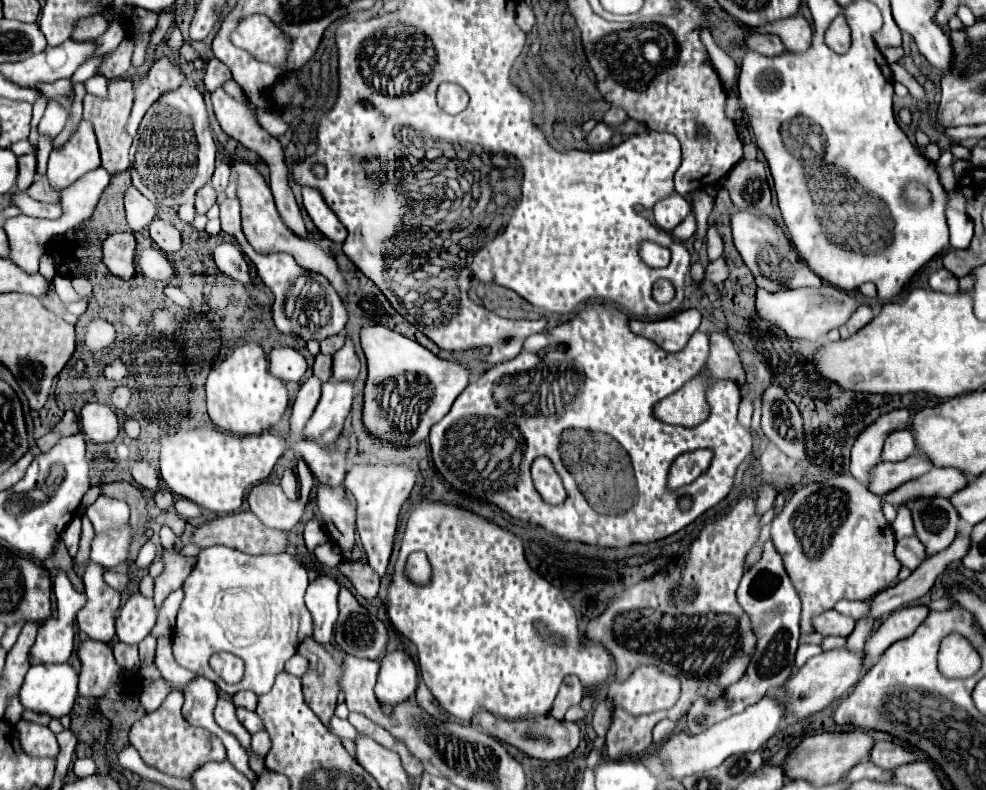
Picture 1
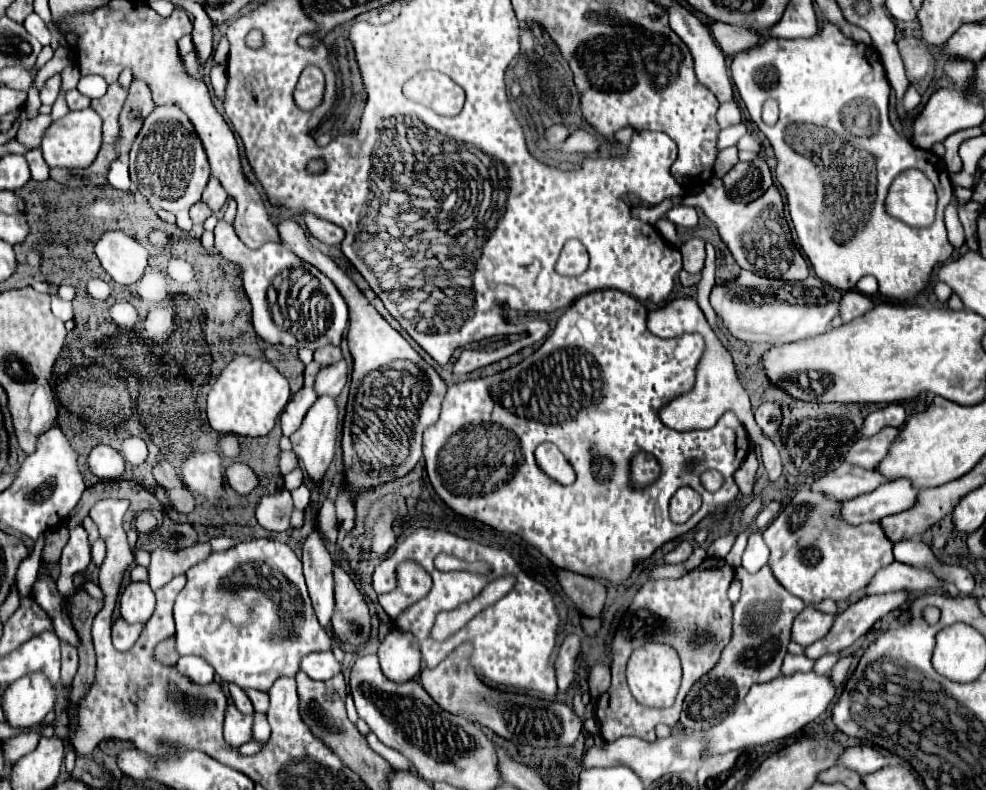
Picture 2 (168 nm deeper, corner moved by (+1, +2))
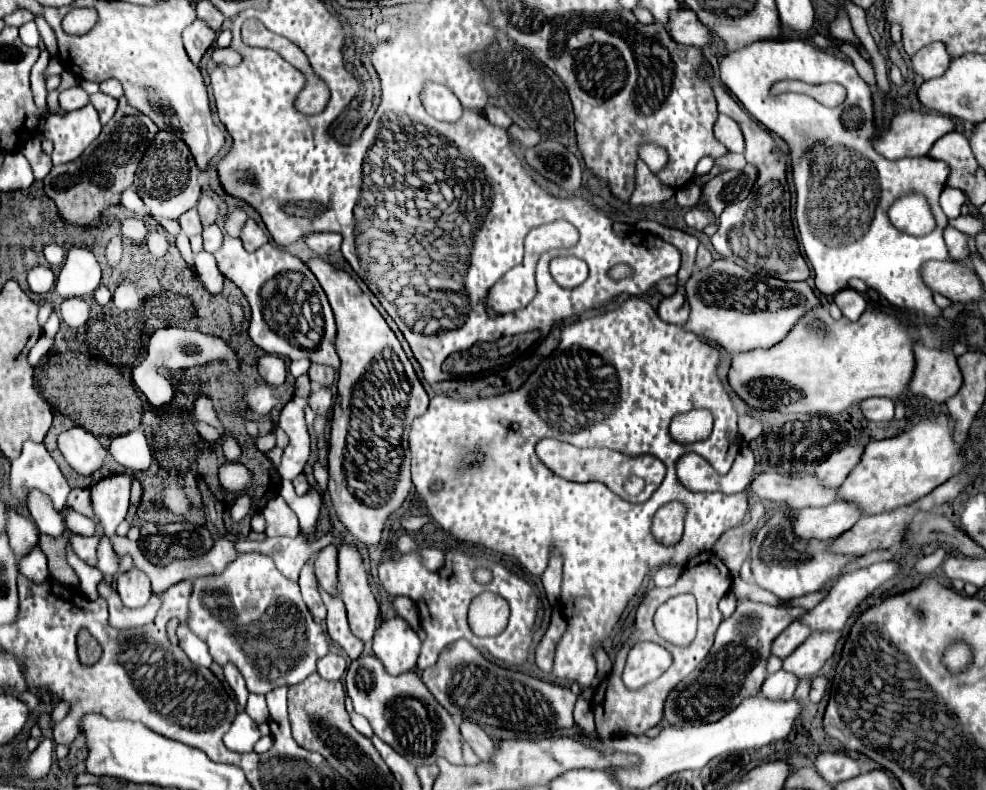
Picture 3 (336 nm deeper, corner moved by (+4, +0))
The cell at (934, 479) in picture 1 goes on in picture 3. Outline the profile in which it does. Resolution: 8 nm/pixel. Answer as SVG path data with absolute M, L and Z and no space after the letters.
M835 502L823 508L803 508L795 512L795 534L801 538L837 538L851 530L863 510L855 502Z

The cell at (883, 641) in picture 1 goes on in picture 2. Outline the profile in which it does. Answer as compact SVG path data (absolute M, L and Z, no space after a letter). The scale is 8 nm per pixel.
M844 656L844 658L840 658L838 664L834 664L834 668L830 672L830 682L834 682L834 686L840 686L844 682L846 672L850 668L850 662L852 662L852 658L850 656Z

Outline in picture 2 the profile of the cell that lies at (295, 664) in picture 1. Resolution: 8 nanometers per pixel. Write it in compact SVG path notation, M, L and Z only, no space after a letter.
M314 652L302 658L302 670L314 680L330 680L342 672L342 664L328 652Z

